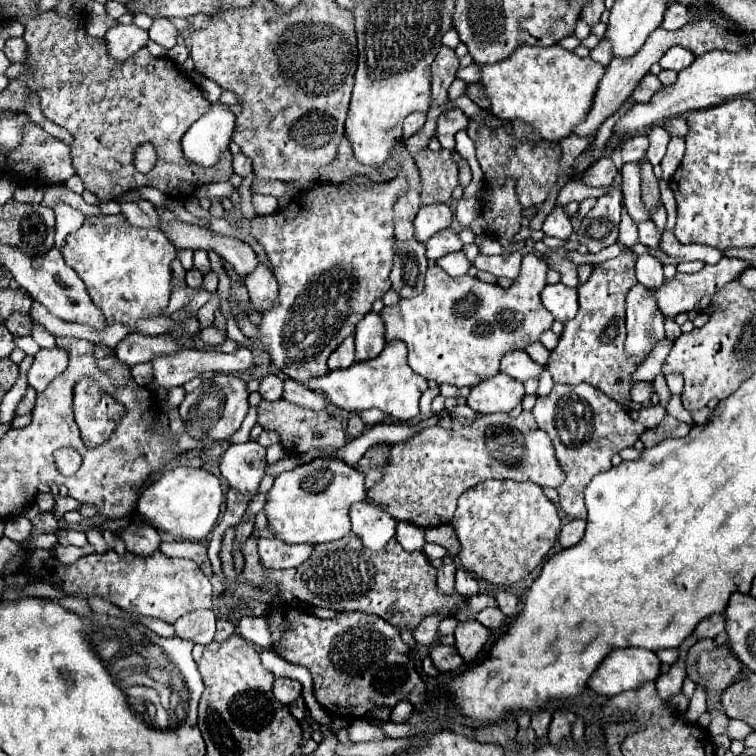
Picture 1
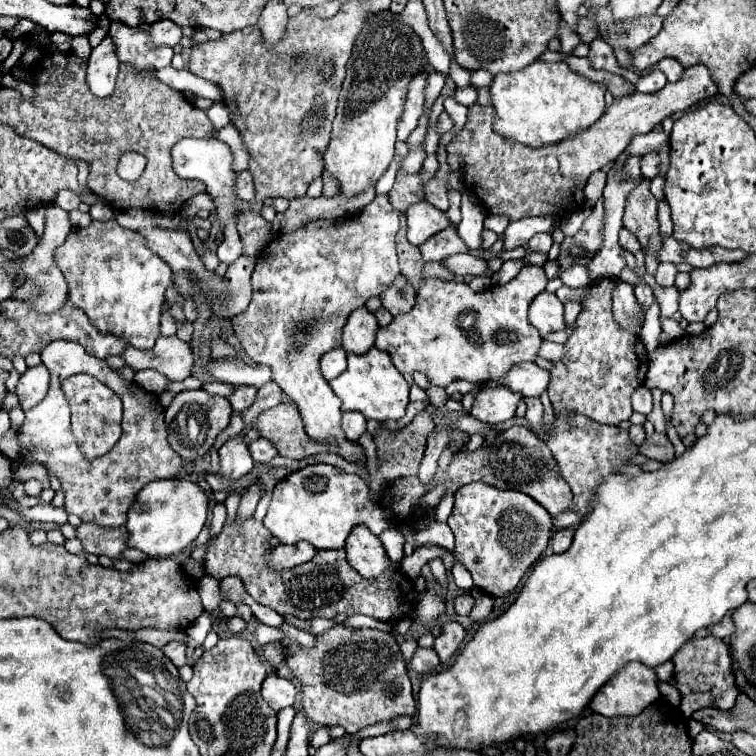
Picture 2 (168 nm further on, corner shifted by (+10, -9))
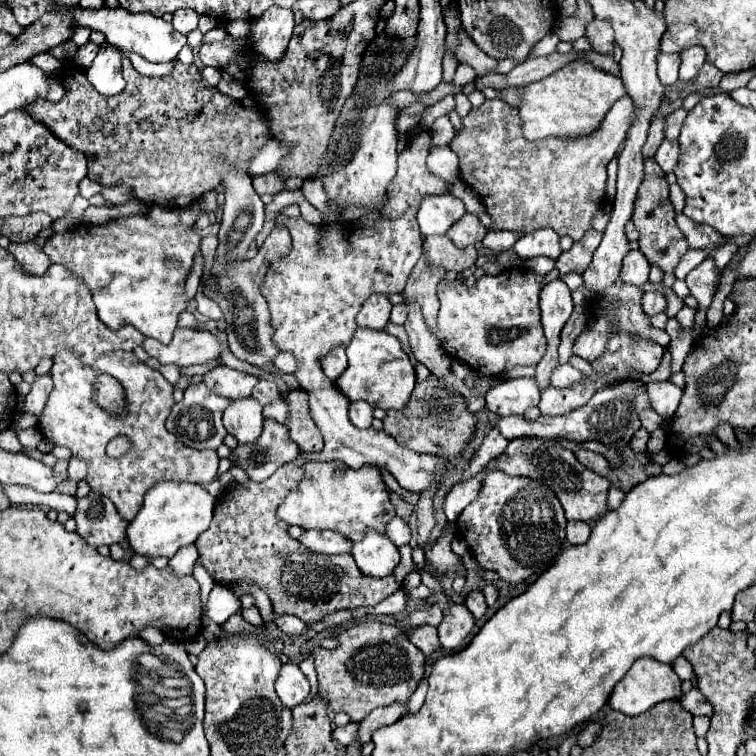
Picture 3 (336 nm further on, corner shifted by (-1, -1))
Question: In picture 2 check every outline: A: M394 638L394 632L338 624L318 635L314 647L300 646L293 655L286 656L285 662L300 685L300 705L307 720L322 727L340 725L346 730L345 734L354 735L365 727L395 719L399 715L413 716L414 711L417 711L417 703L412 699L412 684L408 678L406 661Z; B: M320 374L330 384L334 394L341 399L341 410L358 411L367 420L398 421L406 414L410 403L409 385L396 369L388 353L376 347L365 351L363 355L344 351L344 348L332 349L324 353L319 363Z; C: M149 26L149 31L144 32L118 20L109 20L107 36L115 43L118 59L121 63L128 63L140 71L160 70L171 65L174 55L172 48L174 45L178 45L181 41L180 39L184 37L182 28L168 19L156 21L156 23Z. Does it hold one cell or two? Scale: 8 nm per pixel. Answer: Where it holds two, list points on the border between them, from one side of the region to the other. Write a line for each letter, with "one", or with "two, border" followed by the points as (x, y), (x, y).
A: one
B: two, border (347, 352), (345, 354), (345, 369), (328, 381)
C: two, border (148, 32), (154, 45), (166, 45), (171, 48)

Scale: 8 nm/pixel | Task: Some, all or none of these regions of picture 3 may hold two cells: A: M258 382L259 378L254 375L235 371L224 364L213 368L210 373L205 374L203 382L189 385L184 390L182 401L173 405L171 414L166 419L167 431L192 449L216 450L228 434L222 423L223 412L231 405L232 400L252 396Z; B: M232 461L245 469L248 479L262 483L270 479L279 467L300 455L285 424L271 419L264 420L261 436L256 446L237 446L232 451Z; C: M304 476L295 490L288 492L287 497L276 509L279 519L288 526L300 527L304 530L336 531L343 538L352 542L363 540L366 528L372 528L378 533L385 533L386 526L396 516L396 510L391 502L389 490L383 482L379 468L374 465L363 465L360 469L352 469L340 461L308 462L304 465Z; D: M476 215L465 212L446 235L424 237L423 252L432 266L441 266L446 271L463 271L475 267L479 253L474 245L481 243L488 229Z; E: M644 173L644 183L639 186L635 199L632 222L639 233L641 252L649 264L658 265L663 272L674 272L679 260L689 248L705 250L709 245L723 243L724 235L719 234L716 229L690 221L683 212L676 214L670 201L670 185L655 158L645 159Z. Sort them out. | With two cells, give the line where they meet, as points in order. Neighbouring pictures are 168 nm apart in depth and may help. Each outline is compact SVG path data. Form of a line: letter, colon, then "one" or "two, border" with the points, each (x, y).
A: two, border (203, 381), (211, 391), (231, 400)
B: one
C: one
D: two, border (446, 234), (457, 246), (473, 245)
E: two, border (676, 214), (676, 226), (690, 247)

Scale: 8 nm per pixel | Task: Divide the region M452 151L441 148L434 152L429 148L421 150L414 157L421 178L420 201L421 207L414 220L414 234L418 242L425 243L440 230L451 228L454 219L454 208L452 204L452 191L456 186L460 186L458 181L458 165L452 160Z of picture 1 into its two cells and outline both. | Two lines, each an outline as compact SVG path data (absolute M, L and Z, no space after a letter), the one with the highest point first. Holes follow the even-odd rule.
M426 148L414 157L421 178L421 206L452 204L452 191L460 186L458 165L452 160L452 153L444 148L438 152Z
M447 203L421 206L414 220L414 234L418 242L425 243L440 230L451 228L454 208Z

